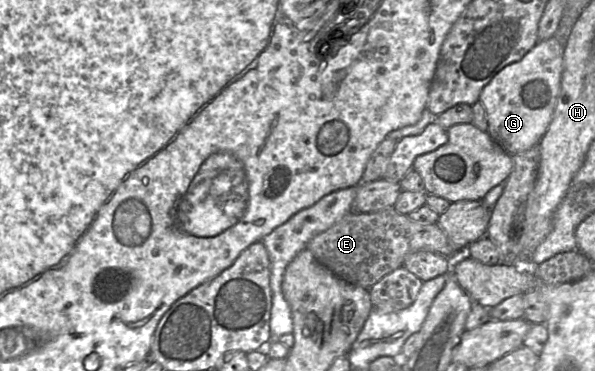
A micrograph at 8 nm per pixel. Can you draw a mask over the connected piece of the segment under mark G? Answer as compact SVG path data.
M553 36L539 41L521 60L507 65L483 88L479 101L486 112L488 134L510 155L537 146L545 135L553 117L563 72L565 42Z

